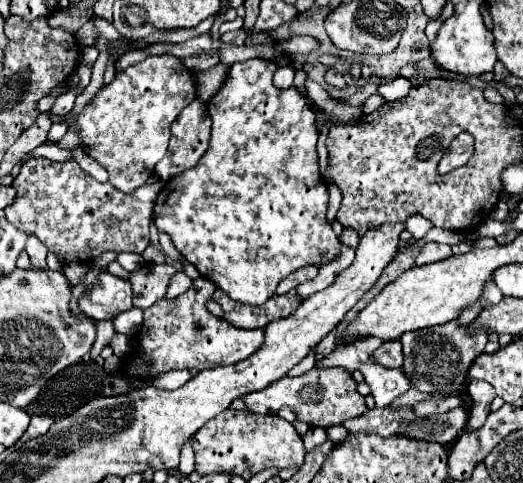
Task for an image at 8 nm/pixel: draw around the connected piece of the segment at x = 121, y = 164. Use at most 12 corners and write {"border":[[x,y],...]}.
{"border":[[154,55],[78,115],[80,147],[132,193],[154,175],[194,71]]}

